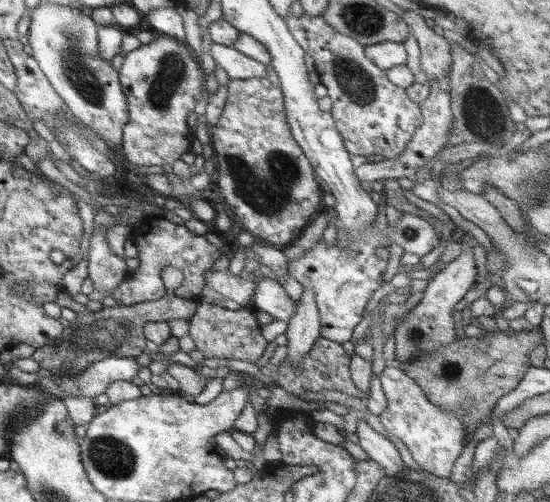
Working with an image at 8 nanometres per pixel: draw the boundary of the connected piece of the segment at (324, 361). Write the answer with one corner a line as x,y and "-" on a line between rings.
318,338
318,340
312,344
312,348
308,350
308,354
302,358
302,362
300,362
300,372
298,372
298,374
296,374
296,372
290,368
290,364
286,364
286,362
282,362
282,364
278,366
278,370
276,370
276,374
278,374
278,376
276,376
276,386
284,388
284,390
290,392
292,396
298,396
298,394
302,394
302,392
338,390
338,392
342,392
342,394
348,394
348,396
354,396
354,398
360,398
360,400
362,400
362,396
368,396
368,392
362,394
362,392
350,382
350,372
348,372
350,358
352,358
352,356
348,356
348,354
342,350
340,344
330,342
330,340
324,340
324,338

